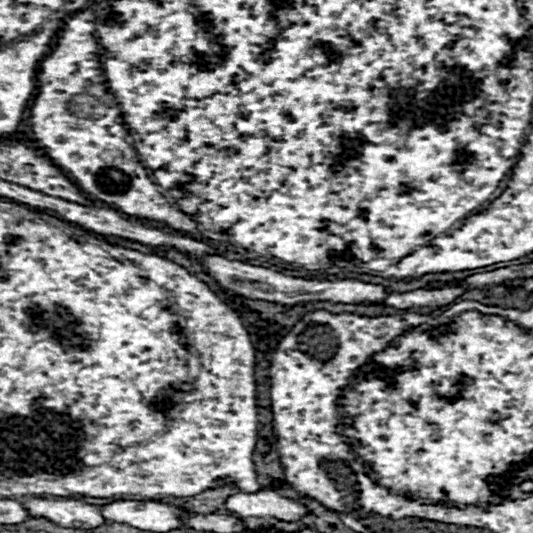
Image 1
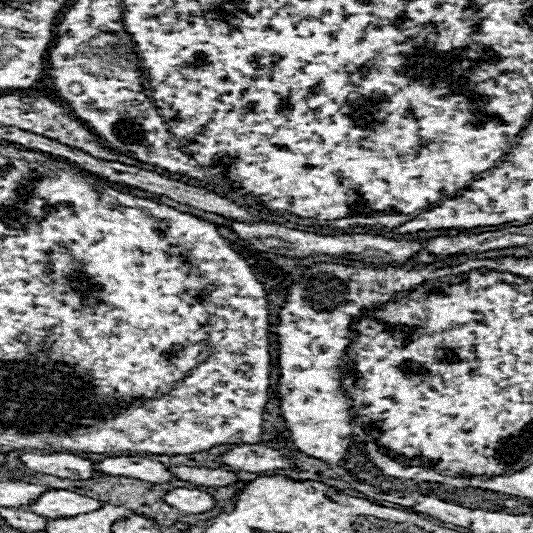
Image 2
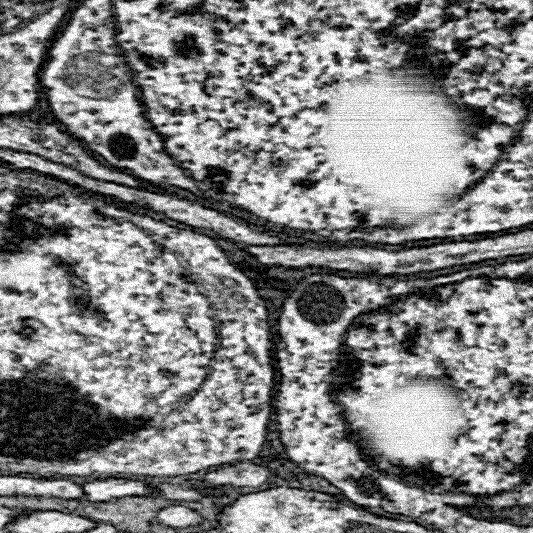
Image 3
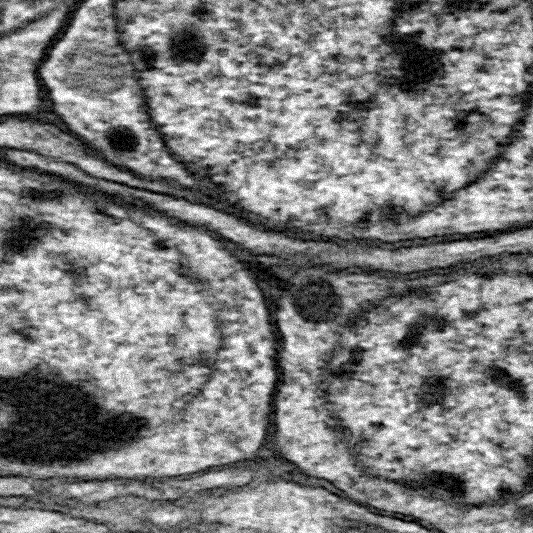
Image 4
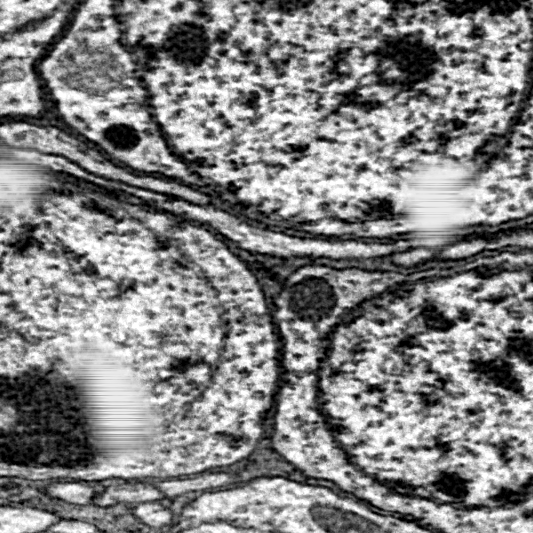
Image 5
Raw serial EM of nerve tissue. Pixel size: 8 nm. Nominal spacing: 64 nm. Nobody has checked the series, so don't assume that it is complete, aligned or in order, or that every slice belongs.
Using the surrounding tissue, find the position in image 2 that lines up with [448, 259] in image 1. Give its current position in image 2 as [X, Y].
[462, 220]

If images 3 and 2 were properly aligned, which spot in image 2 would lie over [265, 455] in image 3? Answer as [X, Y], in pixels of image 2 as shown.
[262, 438]

